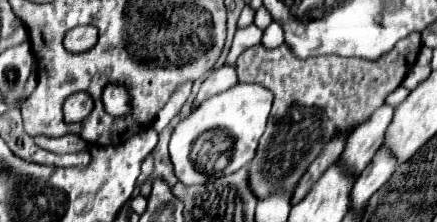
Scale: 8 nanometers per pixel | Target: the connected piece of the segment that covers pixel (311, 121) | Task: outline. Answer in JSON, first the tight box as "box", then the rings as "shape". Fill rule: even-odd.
{"box":[237,32,421,200],"shape":[[[413,32],[393,50],[377,60],[343,58],[343,56],[317,56],[297,58],[295,52],[281,44],[279,48],[265,48],[263,44],[251,46],[237,58],[239,82],[255,82],[275,94],[275,106],[267,120],[267,128],[259,140],[255,158],[247,164],[249,188],[257,200],[271,194],[293,192],[309,164],[321,150],[339,134],[349,134],[355,126],[367,122],[371,114],[383,104],[385,96],[393,92],[421,50],[421,32]]]}

